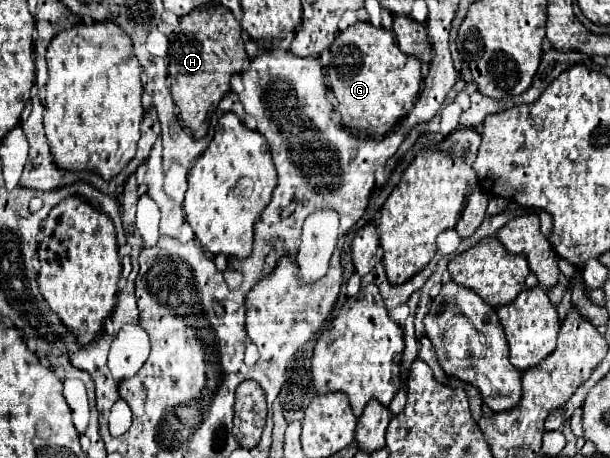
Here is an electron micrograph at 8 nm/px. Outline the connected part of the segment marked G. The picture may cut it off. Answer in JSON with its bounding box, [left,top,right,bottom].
[327,21,421,135]

